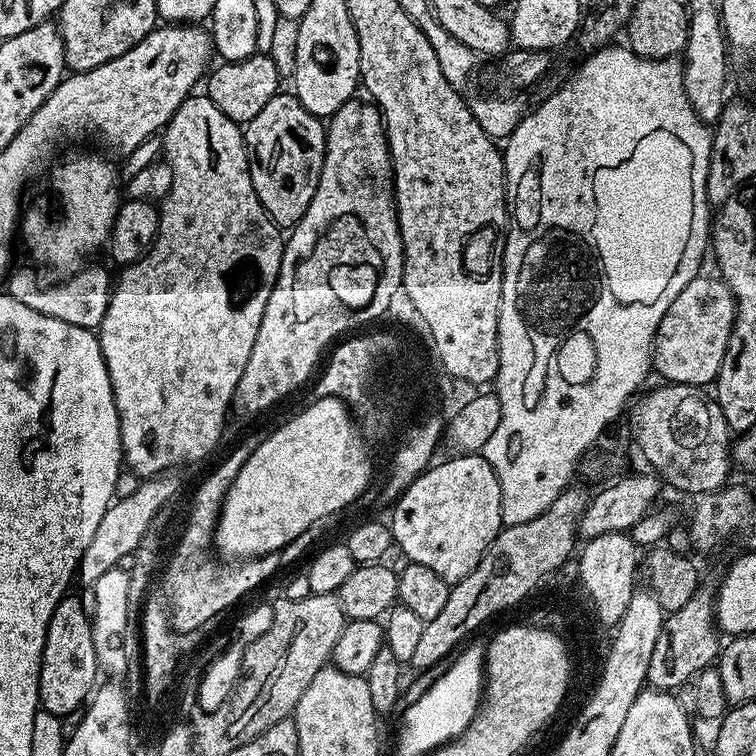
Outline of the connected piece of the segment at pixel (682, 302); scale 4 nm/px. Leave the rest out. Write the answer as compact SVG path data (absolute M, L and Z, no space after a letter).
M699 275L687 283L686 289L678 294L677 298L670 304L666 314L662 316L659 330L653 340L652 368L669 383L694 385L696 387L707 387L715 383L716 376L721 370L722 358L725 357L726 346L729 344L729 336L732 333L733 322L736 320L737 300L728 287L728 284L714 276L706 278Z

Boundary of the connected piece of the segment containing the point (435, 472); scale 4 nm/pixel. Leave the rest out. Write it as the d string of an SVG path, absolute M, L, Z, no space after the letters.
M456 454L453 460L433 463L417 476L391 509L392 539L413 564L430 566L449 586L478 566L500 533L500 487L492 461L480 454Z

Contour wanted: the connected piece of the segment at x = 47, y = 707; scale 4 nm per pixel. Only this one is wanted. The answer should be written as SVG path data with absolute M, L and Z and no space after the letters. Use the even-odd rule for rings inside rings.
M64 595L58 606L54 606L54 614L50 614L40 663L40 708L61 718L68 718L76 707L79 709L91 697L98 684L90 612L85 601L83 604L72 595Z

